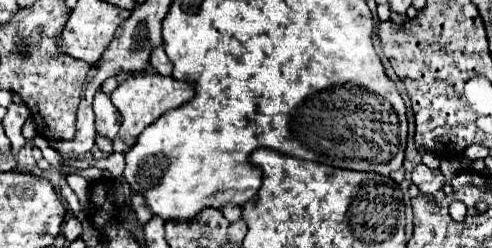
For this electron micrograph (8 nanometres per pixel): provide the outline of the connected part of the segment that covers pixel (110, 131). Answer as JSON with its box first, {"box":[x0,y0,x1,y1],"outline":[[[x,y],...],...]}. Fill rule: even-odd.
{"box":[93,91,119,139],"outline":[[[101,91],[95,93],[93,111],[95,111],[97,135],[115,139],[115,135],[119,131],[119,111],[115,111],[115,105],[111,103],[111,99],[105,93],[101,93]]]}

